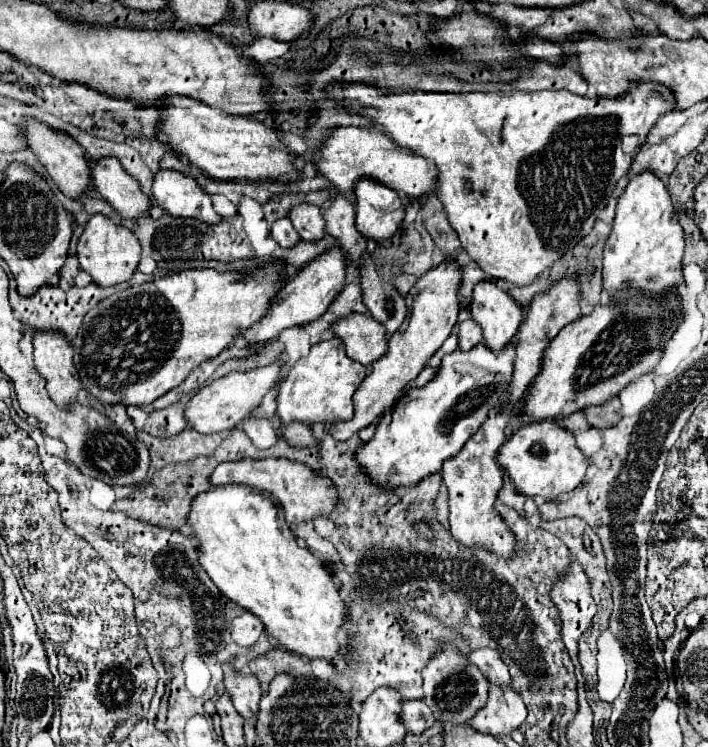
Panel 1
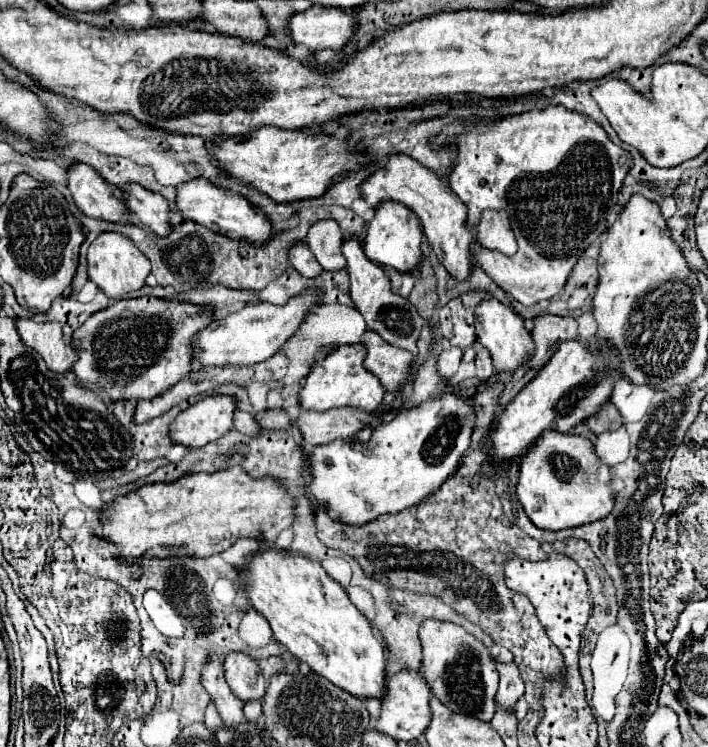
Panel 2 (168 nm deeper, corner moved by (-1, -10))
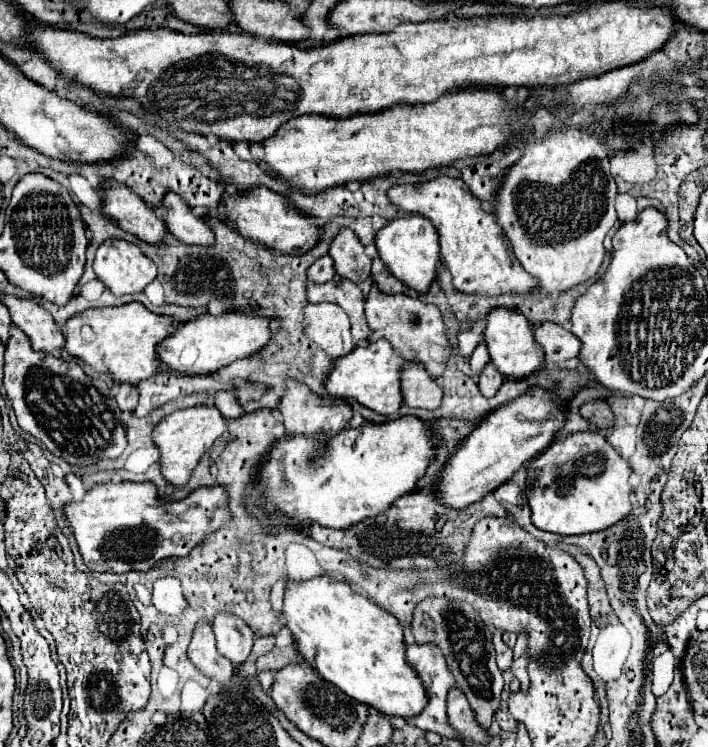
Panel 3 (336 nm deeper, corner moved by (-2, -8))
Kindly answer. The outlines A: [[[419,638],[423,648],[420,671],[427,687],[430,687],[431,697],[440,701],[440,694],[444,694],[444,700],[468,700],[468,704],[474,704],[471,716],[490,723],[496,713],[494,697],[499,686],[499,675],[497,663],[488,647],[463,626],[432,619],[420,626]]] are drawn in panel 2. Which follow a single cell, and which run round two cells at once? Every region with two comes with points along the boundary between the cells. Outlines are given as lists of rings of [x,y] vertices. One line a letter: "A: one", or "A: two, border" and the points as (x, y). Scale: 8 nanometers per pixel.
A: one

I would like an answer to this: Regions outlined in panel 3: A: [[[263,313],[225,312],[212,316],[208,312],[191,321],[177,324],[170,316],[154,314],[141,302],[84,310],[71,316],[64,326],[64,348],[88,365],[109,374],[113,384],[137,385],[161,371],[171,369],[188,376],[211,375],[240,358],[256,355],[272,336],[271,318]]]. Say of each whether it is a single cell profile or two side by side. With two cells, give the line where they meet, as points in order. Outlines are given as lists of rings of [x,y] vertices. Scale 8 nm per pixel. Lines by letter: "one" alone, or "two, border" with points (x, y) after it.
A: two, border (178, 324), (154, 348), (155, 355), (163, 367)

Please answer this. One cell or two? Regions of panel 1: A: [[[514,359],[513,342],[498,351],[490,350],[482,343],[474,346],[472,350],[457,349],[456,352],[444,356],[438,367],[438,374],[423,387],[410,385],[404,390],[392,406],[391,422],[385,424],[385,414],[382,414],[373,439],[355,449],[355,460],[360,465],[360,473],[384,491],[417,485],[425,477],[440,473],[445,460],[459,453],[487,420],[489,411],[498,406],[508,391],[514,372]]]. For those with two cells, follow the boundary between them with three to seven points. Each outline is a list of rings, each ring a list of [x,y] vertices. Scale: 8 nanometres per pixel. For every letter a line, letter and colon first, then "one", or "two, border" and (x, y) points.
A: one

